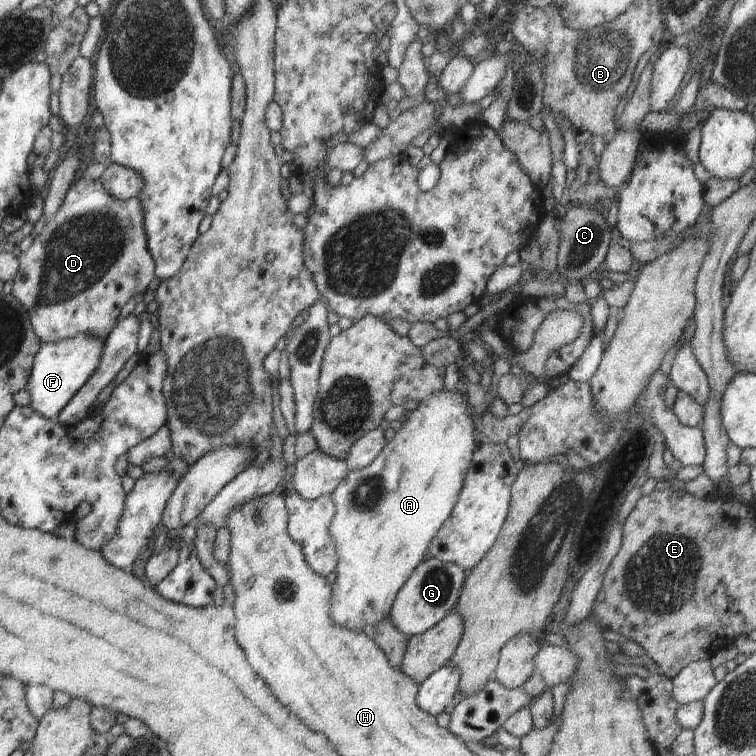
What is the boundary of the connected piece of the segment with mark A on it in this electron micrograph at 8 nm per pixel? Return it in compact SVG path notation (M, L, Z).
M462 384L456 391L442 388L440 392L432 392L411 412L372 464L359 471L349 470L331 494L336 514L330 523L330 536L338 554L336 581L331 584L330 616L334 624L371 634L374 626L389 616L396 594L427 557L432 538L452 514L478 444L466 395Z

